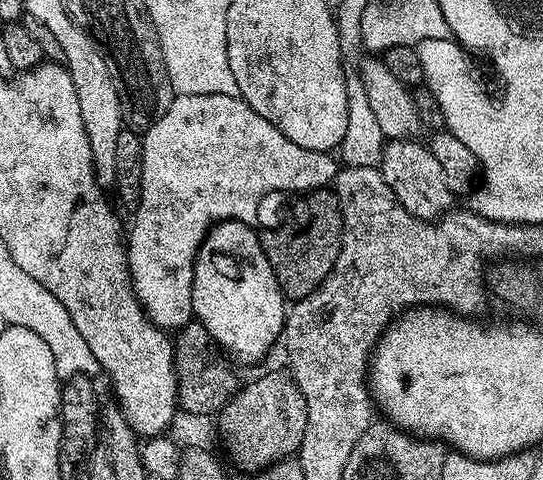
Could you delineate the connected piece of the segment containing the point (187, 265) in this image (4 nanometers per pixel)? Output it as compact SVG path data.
M177 95L174 96L171 107L159 118L153 126L143 133L143 187L141 188L141 202L132 214L133 226L127 229L127 252L129 255L129 276L133 278L133 294L137 302L145 310L146 317L166 331L182 329L188 321L194 320L193 311L193 264L197 258L201 244L209 230L219 221L243 221L256 222L257 212L261 209L261 200L272 193L293 193L292 195L304 195L314 189L323 189L332 186L336 182L339 165L332 161L329 153L311 151L307 147L299 147L299 143L291 143L283 131L276 129L263 115L259 115L239 95Z

